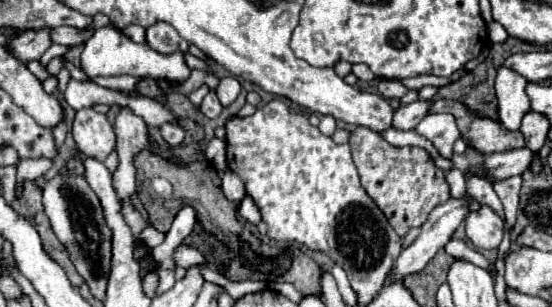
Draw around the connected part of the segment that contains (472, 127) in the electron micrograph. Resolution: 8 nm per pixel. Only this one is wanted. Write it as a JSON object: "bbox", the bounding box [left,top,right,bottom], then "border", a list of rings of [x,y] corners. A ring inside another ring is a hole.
{"bbox":[428,101,524,155],"border":[[[434,101],[428,109],[428,113],[450,113],[456,119],[456,125],[460,129],[462,139],[470,143],[476,151],[490,155],[490,153],[502,153],[510,149],[520,149],[524,147],[524,137],[522,133],[510,133],[502,129],[498,121],[492,121],[488,117],[480,119],[466,111],[466,107],[460,101]]]}

